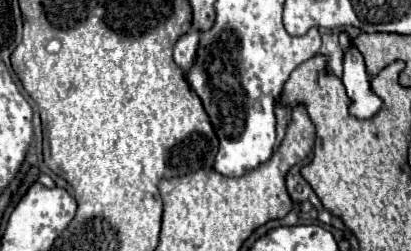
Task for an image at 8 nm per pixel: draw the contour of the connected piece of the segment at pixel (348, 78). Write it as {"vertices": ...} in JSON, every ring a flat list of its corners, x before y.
{"vertices":[[347,33,339,35,343,47,343,85,351,99,349,113,357,119,371,119,383,107,383,101,371,91,371,77,365,71,365,61,361,53,351,45]]}

